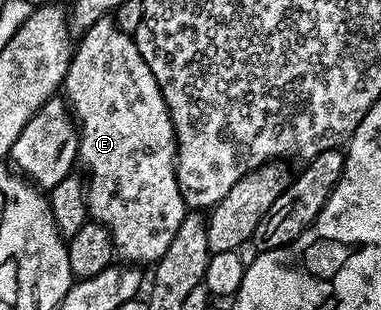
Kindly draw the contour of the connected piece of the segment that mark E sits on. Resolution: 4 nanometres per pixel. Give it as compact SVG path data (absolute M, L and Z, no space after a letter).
M113 17L100 19L88 30L81 33L70 57L70 64L68 65L68 73L66 74L66 82L64 84L64 98L72 112L72 118L78 129L78 163L81 166L86 166L86 171L90 174L90 180L87 178L84 183L86 188L86 209L89 218L95 223L104 224L110 230L115 252L121 258L123 255L127 259L123 259L127 264L147 263L147 265L153 265L157 263L160 257L164 257L164 253L168 253L168 245L172 245L172 237L176 237L176 229L180 229L180 221L184 221L184 217L188 213L186 202L180 193L180 185L178 184L176 169L174 168L178 154L178 142L174 139L172 117L170 116L168 105L160 93L160 85L156 81L156 77L152 77L152 69L148 69L148 65L138 48L135 36L120 30L118 22Z

